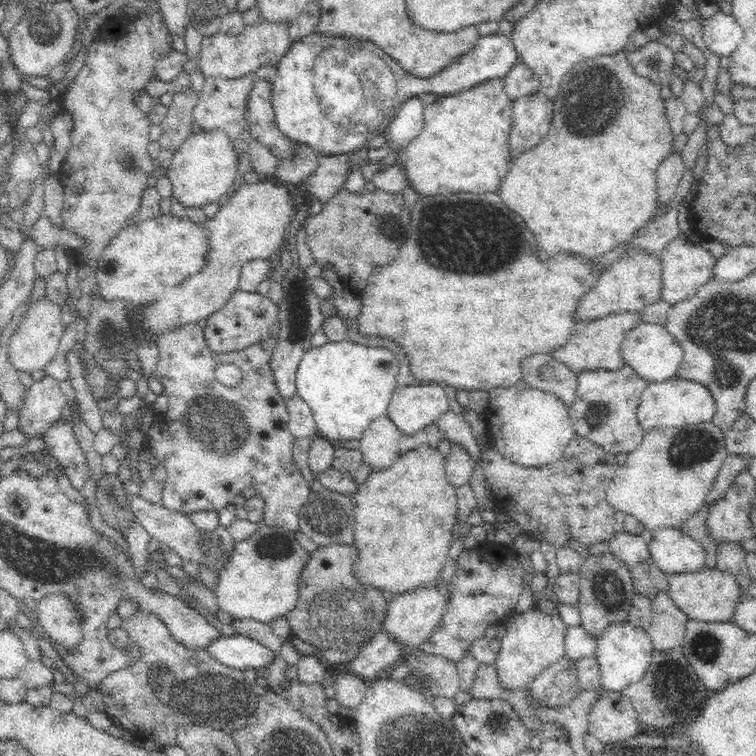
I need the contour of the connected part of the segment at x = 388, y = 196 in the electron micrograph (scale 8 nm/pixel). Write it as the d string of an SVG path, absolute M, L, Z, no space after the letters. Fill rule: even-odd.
M340 187L326 202L324 208L305 219L305 240L320 265L331 263L344 289L350 290L356 297L362 299L369 276L379 266L390 264L398 254L401 246L408 240L411 224L411 207L404 202L403 194L386 192L378 187L374 190L364 189L363 192L350 192L348 188Z

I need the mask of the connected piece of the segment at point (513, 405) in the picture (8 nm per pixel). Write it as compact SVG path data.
M524 380L509 387L492 387L487 391L489 393L487 409L490 410L490 414L486 418L492 419L493 425L490 429L493 430L494 447L511 462L536 468L551 464L561 458L570 442L577 436L569 408L556 394L542 390L540 387L533 387Z

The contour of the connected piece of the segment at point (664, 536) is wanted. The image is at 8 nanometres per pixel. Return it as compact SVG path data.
M676 527L654 531L649 543L651 559L666 575L694 574L706 568L706 550Z

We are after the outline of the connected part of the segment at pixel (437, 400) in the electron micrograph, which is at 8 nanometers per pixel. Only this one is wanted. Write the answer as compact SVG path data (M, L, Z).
M415 383L397 386L389 407L388 416L403 435L414 434L435 423L450 411L443 384Z

